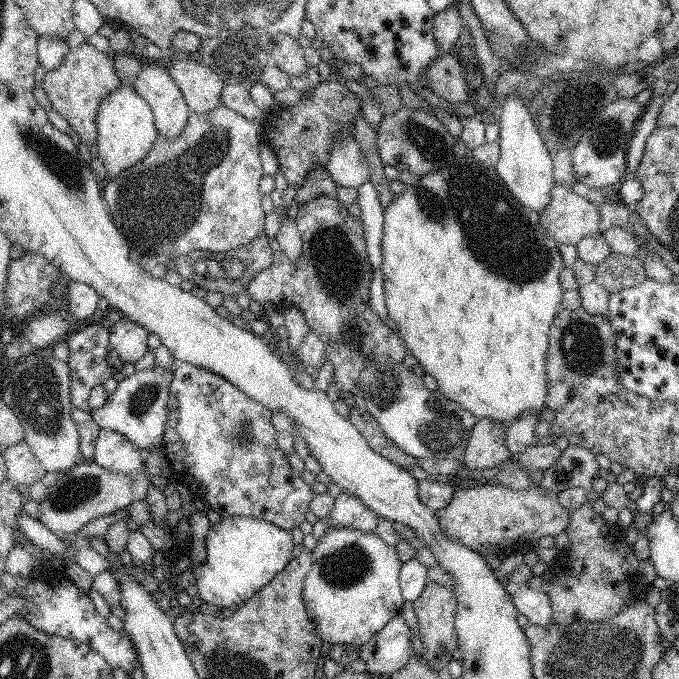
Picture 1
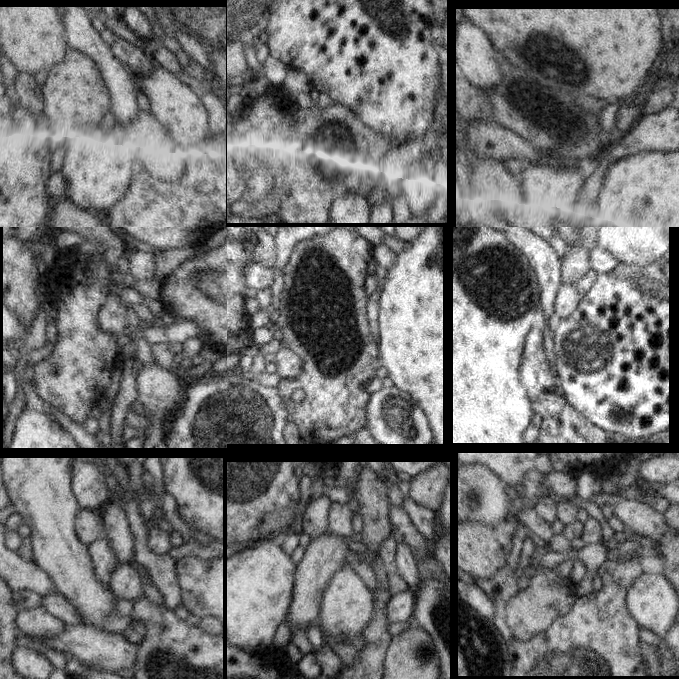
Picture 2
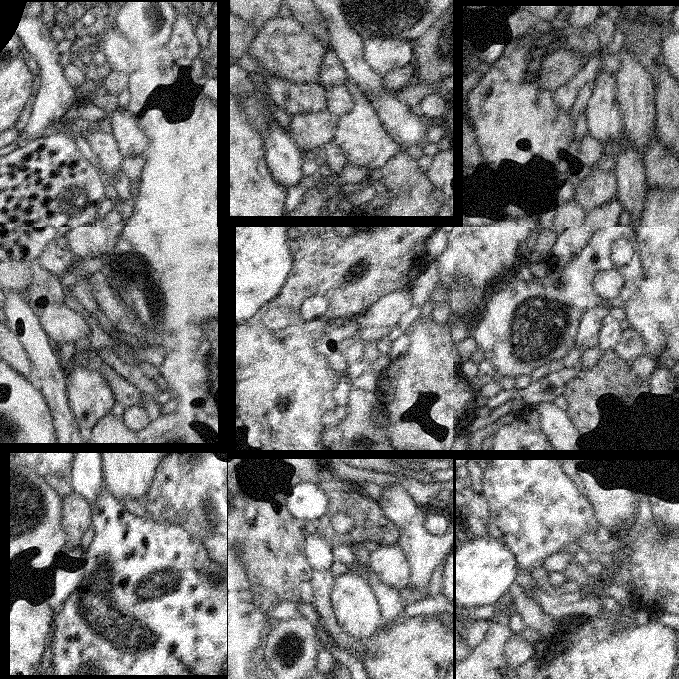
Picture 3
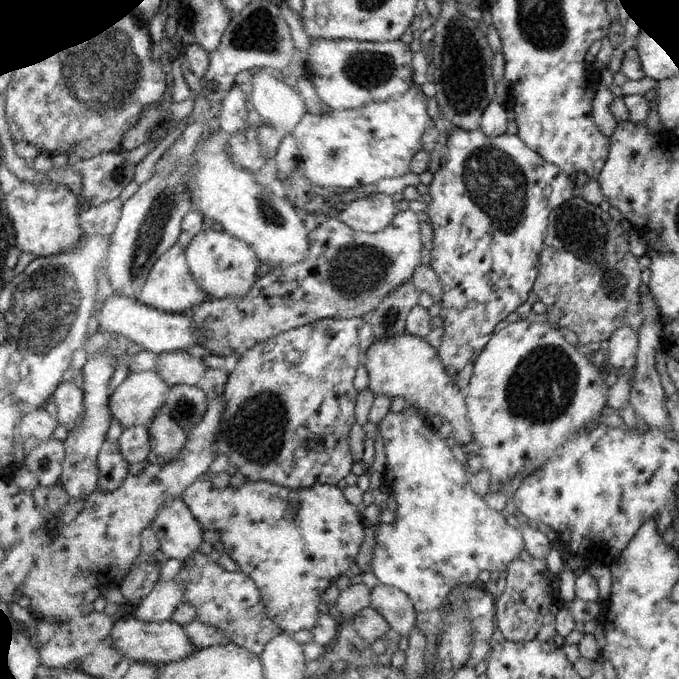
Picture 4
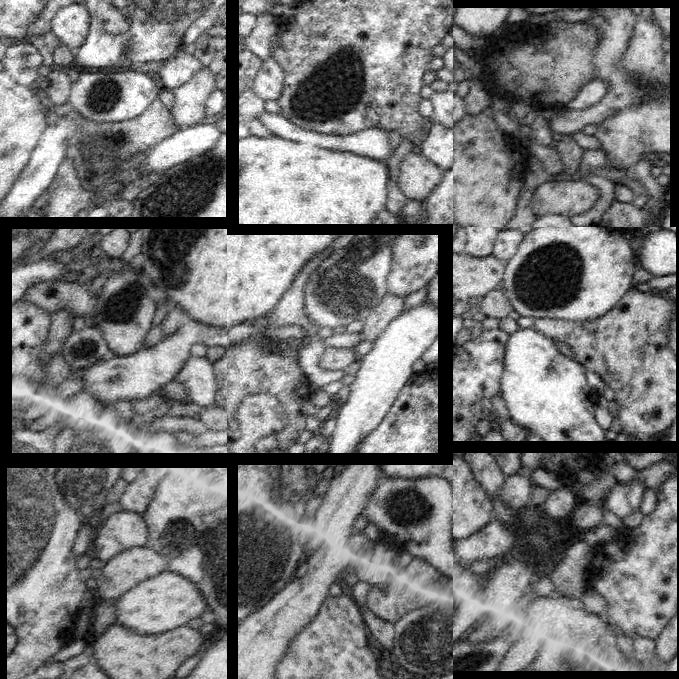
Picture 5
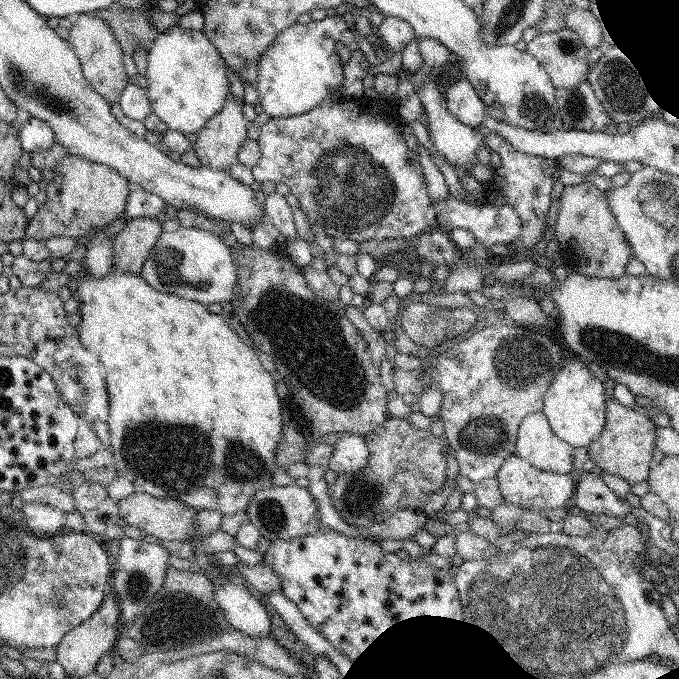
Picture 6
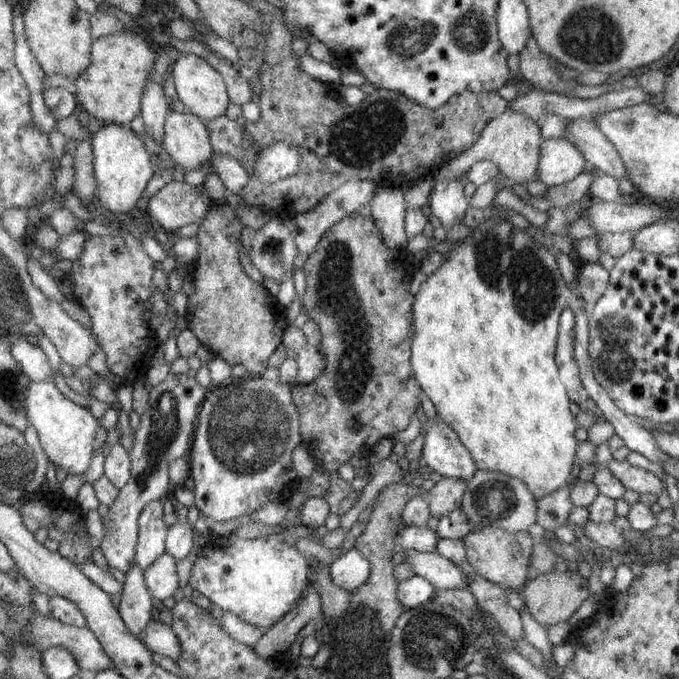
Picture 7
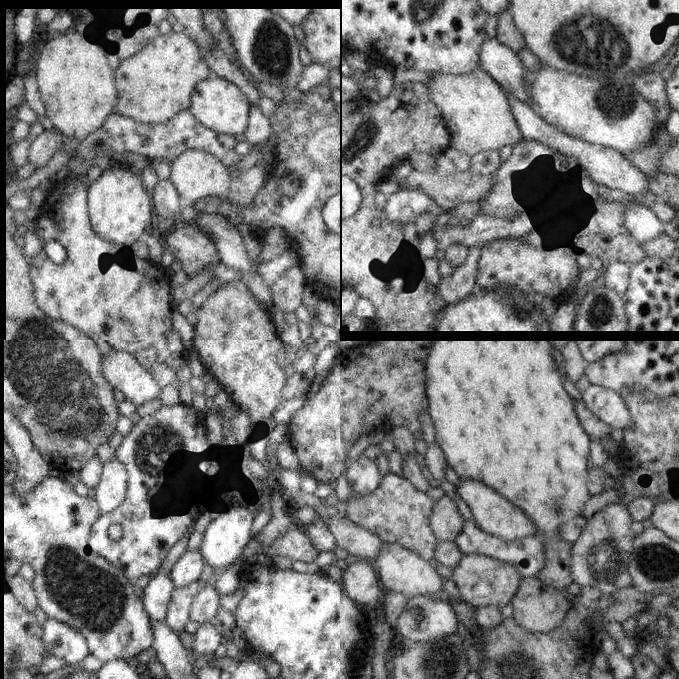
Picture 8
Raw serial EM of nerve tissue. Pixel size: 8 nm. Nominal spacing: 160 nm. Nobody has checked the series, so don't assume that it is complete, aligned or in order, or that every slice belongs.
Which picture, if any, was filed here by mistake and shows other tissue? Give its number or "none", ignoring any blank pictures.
4

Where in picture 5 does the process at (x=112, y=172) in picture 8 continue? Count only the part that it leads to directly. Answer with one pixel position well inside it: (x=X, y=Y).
(x=157, y=603)

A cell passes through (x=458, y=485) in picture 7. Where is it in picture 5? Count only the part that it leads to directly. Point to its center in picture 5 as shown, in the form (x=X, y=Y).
(x=419, y=177)

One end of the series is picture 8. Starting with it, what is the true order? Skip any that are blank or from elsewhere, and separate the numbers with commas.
8, 3, 7, 2, 6, 1, 5

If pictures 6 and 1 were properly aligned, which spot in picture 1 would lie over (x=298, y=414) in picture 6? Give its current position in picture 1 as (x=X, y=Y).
(x=382, y=246)

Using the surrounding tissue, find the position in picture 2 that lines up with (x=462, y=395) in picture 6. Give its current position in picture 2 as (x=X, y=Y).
(x=214, y=222)

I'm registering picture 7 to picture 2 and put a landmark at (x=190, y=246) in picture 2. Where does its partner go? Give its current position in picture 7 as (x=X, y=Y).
(x=207, y=235)

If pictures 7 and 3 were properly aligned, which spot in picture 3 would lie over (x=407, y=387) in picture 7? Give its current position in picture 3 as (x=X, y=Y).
(x=298, y=267)

